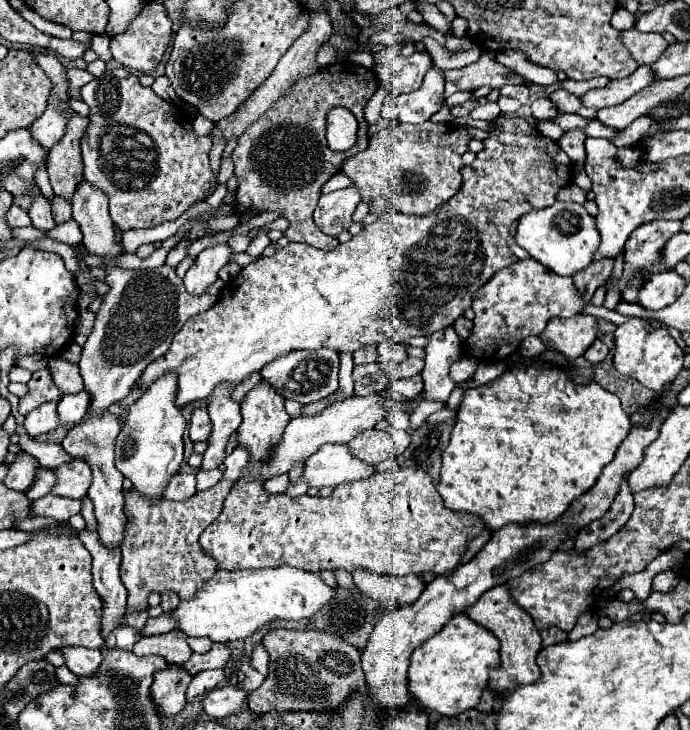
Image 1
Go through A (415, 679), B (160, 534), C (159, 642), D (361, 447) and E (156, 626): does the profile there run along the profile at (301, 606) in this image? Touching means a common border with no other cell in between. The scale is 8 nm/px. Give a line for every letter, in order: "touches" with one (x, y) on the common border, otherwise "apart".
A: apart
B: touches (200, 586)
C: touches (182, 631)
D: apart
E: touches (172, 620)

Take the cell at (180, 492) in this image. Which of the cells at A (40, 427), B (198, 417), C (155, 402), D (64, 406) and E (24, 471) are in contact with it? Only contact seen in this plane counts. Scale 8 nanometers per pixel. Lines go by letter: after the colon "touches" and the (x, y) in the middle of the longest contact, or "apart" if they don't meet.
A: apart
B: apart
C: touches (166, 484)
D: apart
E: apart

